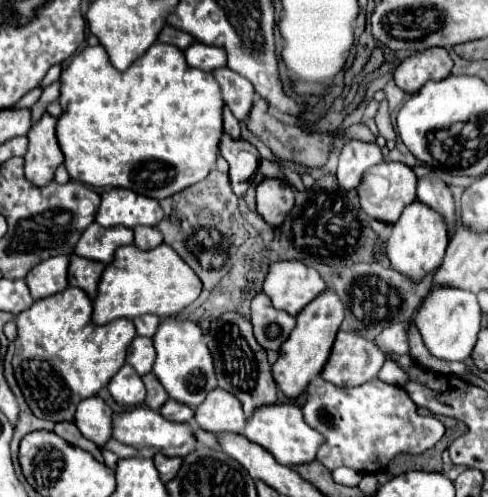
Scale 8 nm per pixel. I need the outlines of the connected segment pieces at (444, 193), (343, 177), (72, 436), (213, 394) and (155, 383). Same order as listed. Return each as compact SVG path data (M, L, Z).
M429 172L429 176L425 176L425 178L419 180L417 200L419 202L425 202L433 210L439 210L445 216L447 224L449 224L449 234L453 232L453 226L455 226L455 204L453 204L453 196L451 196L449 186L435 172Z
M349 140L345 142L341 154L339 154L339 166L337 166L337 182L343 190L355 190L361 184L363 174L371 168L383 162L381 148L371 142L359 142Z
M59 422L59 424L55 424L55 430L53 430L53 432L59 434L63 440L67 440L71 446L77 446L77 448L85 450L85 452L93 454L95 460L103 462L101 450L99 450L91 440L87 440L87 438L79 432L79 428L77 428L73 422Z
M215 388L207 394L203 404L195 408L195 422L199 428L213 434L243 434L245 414L241 410L241 402L231 392Z
M149 372L143 376L143 382L145 382L145 388L147 388L147 396L145 396L145 404L151 408L151 410L157 410L159 406L163 406L163 402L167 402L167 392L163 390L161 382Z

